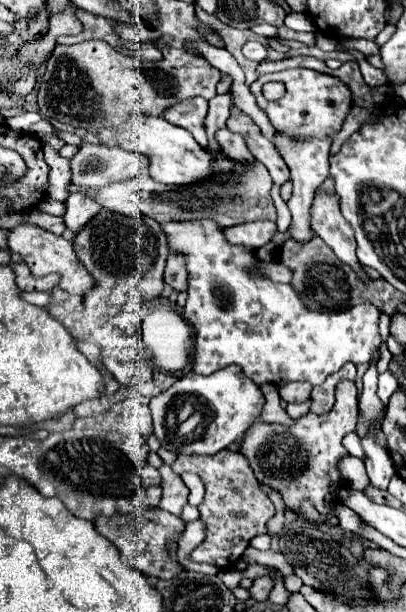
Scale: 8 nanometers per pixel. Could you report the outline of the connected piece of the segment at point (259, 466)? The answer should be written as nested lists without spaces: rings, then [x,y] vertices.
[[[343,380],[337,386],[337,402],[329,414],[305,414],[297,418],[291,426],[283,424],[265,424],[255,422],[241,446],[239,452],[247,456],[255,478],[277,490],[283,496],[287,510],[295,512],[299,520],[309,524],[325,524],[323,520],[309,520],[301,516],[301,502],[309,500],[313,508],[321,516],[333,516],[333,504],[339,502],[339,488],[343,486],[343,478],[339,474],[339,460],[347,456],[343,448],[345,434],[353,432],[357,424],[357,388],[353,382]]]

